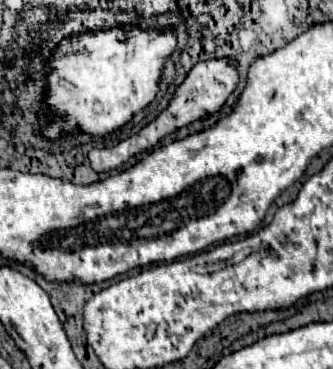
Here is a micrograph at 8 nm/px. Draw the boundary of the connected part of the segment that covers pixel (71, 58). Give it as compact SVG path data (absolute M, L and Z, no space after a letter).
M137 26L95 34L85 32L63 40L49 62L51 74L47 78L47 102L63 120L47 126L47 138L57 138L73 130L105 136L127 124L135 112L143 110L155 98L163 60L175 46L177 38L173 32L145 32Z

